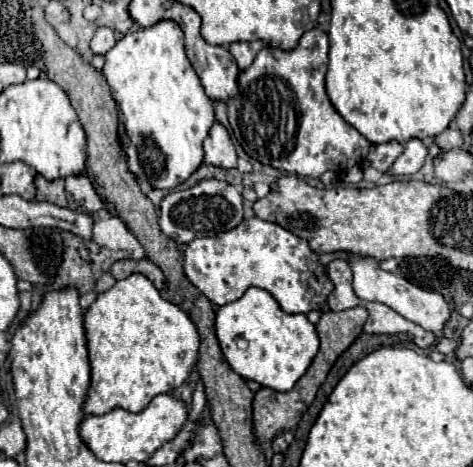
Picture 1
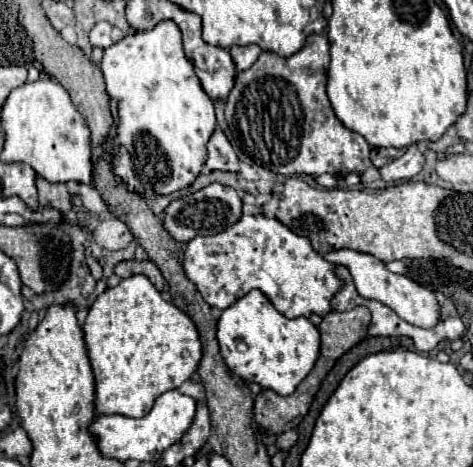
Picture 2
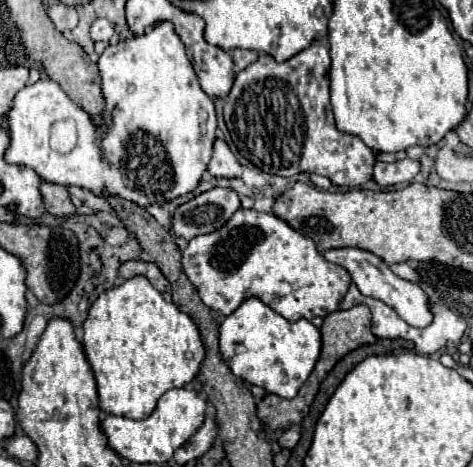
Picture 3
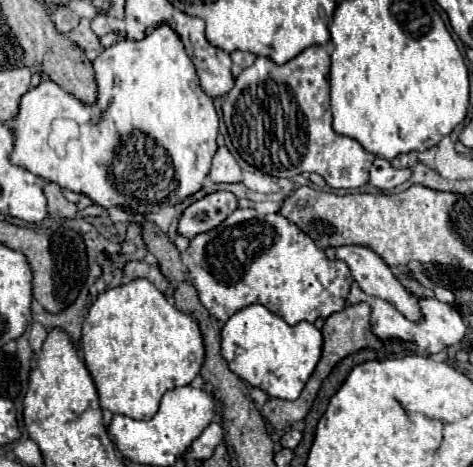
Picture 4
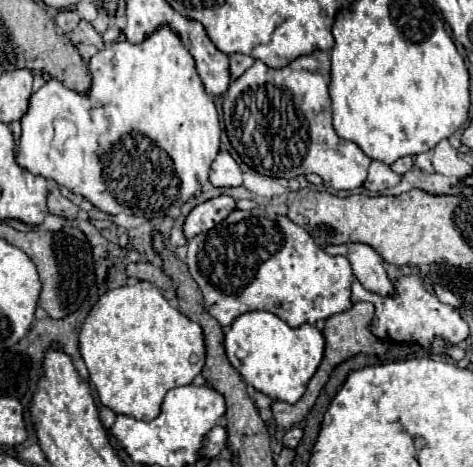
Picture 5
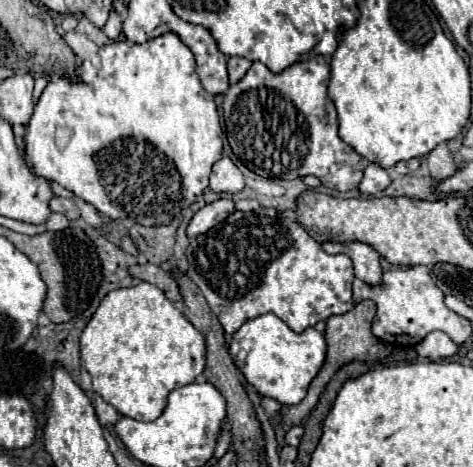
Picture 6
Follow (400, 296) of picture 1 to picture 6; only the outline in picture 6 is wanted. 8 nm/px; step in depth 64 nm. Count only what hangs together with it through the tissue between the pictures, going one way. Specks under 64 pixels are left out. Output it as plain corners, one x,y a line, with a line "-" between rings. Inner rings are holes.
324,242
322,244
324,252
328,254
348,254
354,262
354,274
356,278
364,280
366,284
380,284
382,280
382,266
380,266
380,256
378,252
362,242
354,242
350,246
346,244
334,244
334,242

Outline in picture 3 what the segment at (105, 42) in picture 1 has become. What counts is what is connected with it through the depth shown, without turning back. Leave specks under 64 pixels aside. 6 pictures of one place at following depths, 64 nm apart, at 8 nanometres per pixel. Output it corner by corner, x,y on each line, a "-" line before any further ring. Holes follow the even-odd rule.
96,20
90,28
90,36
94,42
108,42
114,32
114,26
108,20

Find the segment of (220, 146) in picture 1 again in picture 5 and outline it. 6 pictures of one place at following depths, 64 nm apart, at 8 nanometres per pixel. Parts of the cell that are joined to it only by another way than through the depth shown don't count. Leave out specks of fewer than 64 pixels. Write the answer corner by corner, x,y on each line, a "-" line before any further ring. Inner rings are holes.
222,150
212,162
210,182
214,186
242,186
242,170
226,150

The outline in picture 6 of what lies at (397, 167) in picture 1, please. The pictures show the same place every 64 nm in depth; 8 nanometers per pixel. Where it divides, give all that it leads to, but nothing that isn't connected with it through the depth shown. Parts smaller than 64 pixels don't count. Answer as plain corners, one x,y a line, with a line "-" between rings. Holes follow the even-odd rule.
370,164
364,172
364,178
360,182
360,192
364,194
378,194
392,182
390,172
386,168
380,168
378,164

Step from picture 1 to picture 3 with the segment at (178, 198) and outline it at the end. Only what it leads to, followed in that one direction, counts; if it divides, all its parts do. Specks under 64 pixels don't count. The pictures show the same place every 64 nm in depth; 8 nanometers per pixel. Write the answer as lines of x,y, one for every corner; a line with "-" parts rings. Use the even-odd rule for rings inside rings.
212,188
176,208
170,232
184,240
214,232
216,228
222,228
238,208
240,198
234,190

